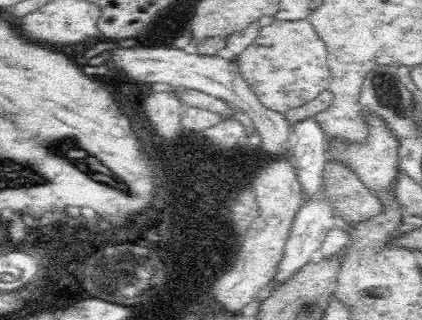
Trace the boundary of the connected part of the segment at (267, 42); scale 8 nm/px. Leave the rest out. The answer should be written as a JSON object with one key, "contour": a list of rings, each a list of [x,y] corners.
{"contour":[[[305,18],[299,22],[272,22],[261,28],[255,43],[241,54],[239,69],[245,83],[265,109],[287,115],[293,109],[312,101],[321,91],[328,90],[331,77],[327,56],[328,47]]]}

